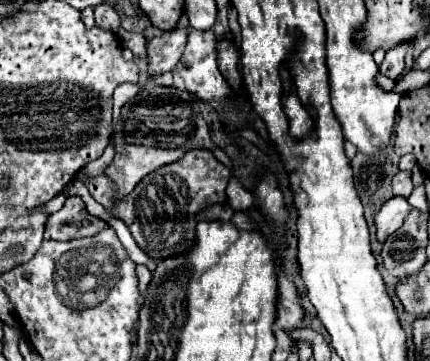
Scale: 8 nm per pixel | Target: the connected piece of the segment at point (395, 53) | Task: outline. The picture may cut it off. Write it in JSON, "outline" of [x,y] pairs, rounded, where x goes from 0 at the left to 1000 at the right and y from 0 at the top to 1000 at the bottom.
{"outline":[[[937,119],[937,125],[914,130],[914,136],[895,152],[895,163],[891,163],[891,175],[886,175],[881,197],[886,197],[895,213],[905,213],[905,219],[923,224],[923,219],[933,213],[937,191],[942,191],[937,163],[942,163],[942,147],[947,147],[947,136],[951,136],[951,130],[956,130],[956,119]]]}

